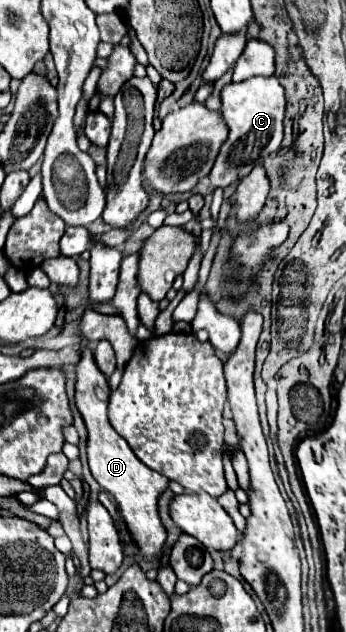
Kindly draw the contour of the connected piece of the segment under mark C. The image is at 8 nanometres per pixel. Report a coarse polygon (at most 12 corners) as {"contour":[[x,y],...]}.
{"contour":[[275,76],[221,90],[229,136],[209,174],[239,182],[283,140],[285,92]]}

